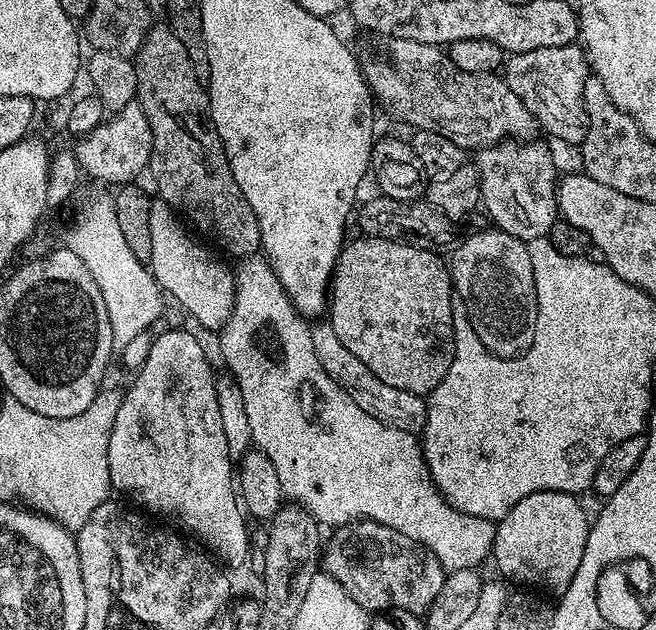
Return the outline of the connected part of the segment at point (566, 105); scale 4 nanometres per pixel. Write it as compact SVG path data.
M579 43L566 46L546 46L529 52L517 52L507 57L502 75L510 90L522 98L532 111L536 123L552 136L579 146L588 133L588 115L584 109L584 87L590 75L588 57Z

